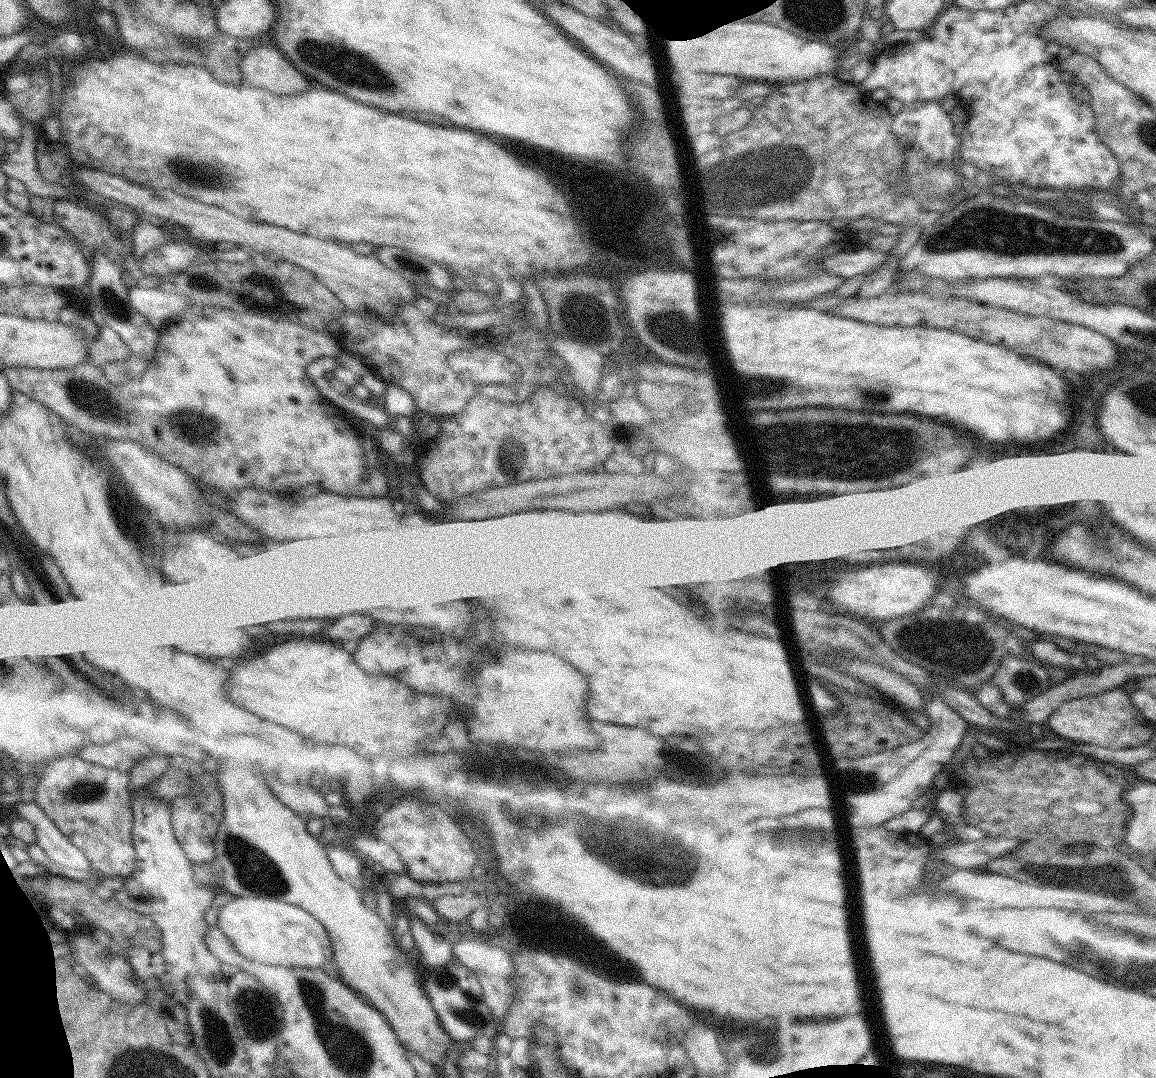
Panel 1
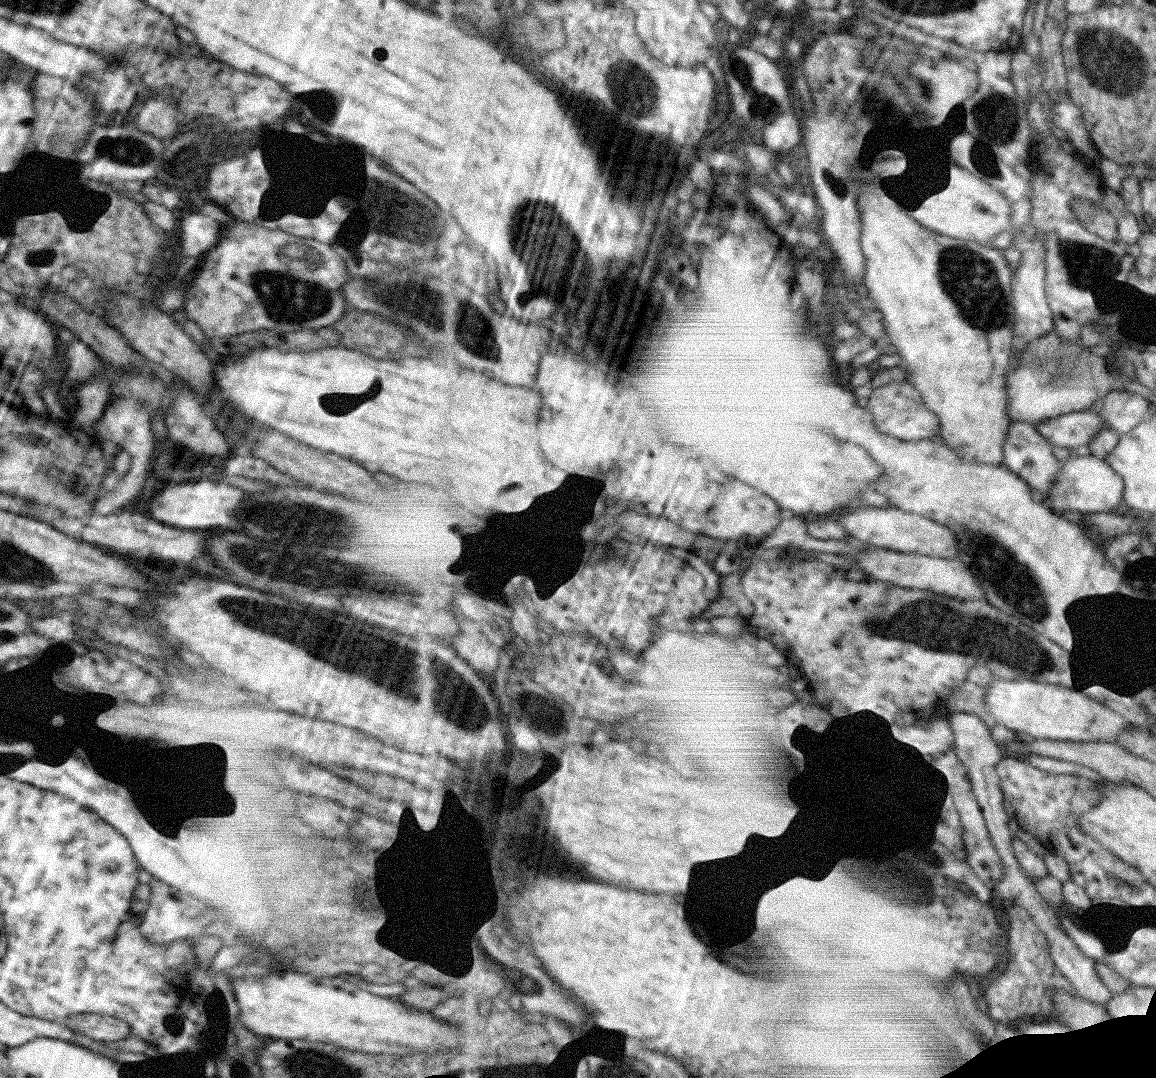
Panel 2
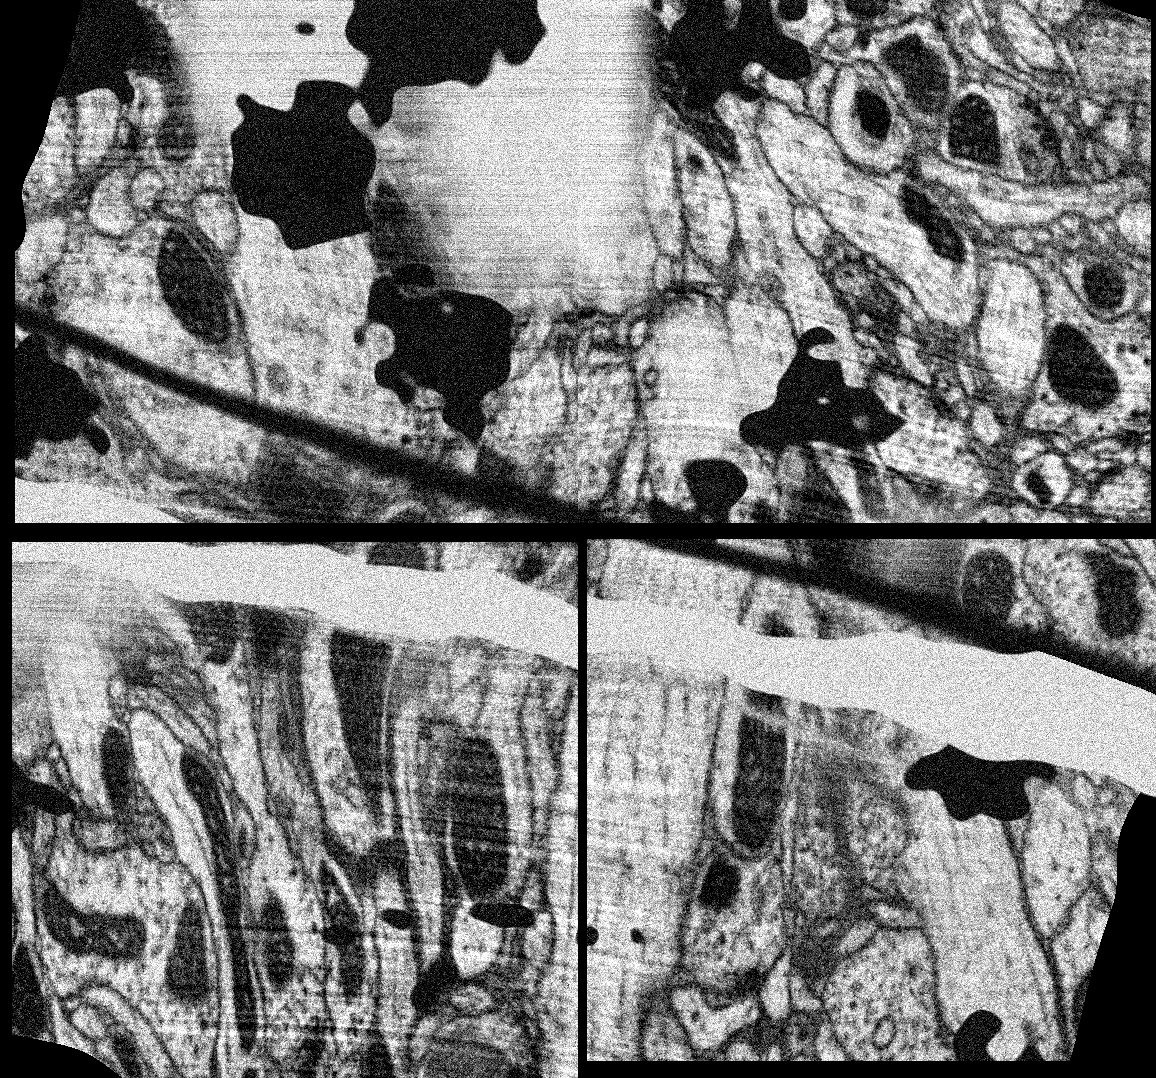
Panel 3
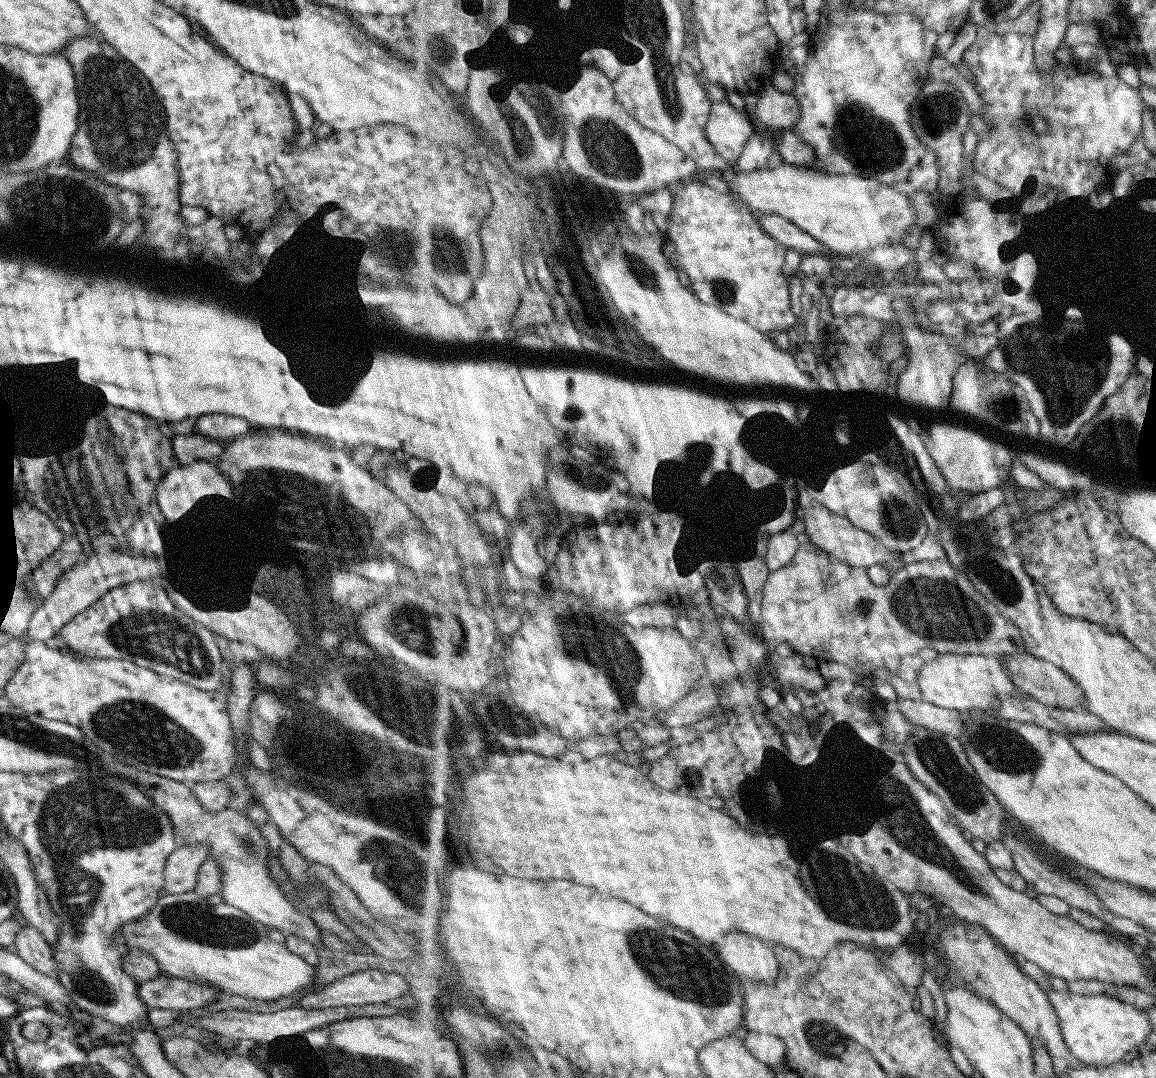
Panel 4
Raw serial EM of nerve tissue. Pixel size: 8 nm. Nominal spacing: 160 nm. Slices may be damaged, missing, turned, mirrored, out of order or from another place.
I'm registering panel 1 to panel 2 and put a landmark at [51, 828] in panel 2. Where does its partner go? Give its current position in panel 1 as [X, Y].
[1030, 156]

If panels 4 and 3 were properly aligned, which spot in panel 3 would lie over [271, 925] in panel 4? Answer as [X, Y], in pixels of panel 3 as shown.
[127, 714]

